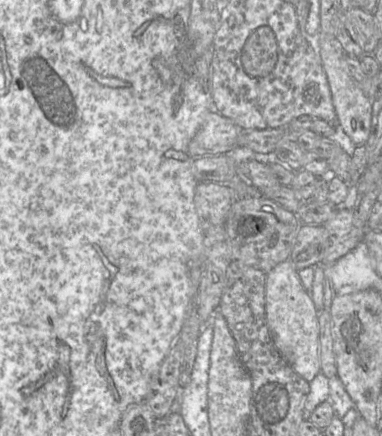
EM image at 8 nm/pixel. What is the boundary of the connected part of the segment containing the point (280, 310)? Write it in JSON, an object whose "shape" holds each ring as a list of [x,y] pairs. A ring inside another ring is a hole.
{"shape":[[[289,259],[267,273],[265,309],[267,326],[276,349],[298,375],[307,382],[312,381],[320,372],[319,313]]]}

